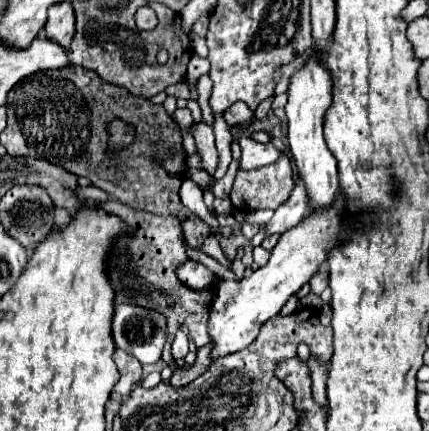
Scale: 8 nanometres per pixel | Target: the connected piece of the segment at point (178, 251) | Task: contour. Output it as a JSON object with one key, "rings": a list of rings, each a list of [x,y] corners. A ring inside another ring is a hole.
{"rings":[[[106,201],[100,203],[102,209],[108,213],[118,215],[122,221],[130,223],[136,229],[136,237],[132,241],[120,241],[118,249],[110,253],[108,261],[108,273],[110,279],[116,285],[116,303],[130,303],[140,305],[146,309],[156,309],[158,313],[164,313],[168,319],[170,331],[174,331],[174,325],[186,325],[190,331],[190,337],[194,339],[196,347],[204,347],[210,343],[208,337],[208,317],[214,301],[214,289],[188,289],[178,277],[176,269],[190,261],[186,253],[186,245],[180,239],[182,225],[176,221],[176,217],[158,217],[142,209],[132,209],[120,201]]]}

